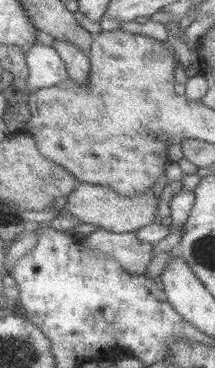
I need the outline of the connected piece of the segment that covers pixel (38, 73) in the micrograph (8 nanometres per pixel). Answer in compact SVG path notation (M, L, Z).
M38 41L28 54L31 69L28 82L32 92L60 85L71 78L66 60L55 45L45 45Z

